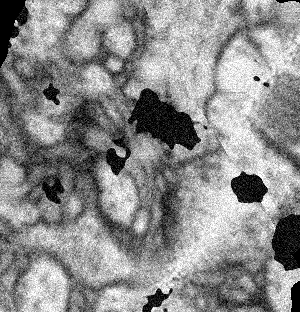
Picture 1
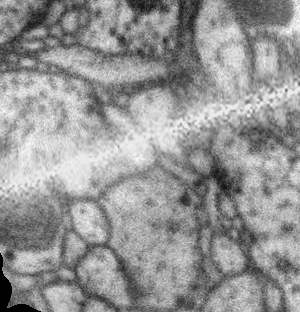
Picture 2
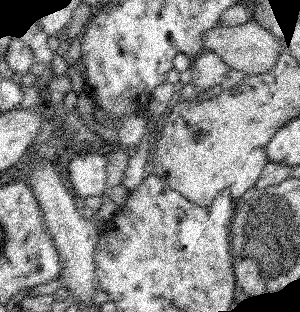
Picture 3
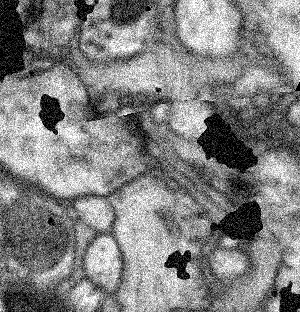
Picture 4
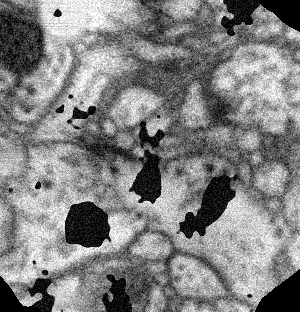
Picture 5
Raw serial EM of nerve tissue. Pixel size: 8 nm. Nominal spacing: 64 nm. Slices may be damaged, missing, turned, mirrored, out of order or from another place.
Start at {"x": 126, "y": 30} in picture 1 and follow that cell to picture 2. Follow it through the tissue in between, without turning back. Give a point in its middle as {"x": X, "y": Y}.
{"x": 229, "y": 260}

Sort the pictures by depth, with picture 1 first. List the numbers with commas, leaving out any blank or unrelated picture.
1, 4, 5, 3, 2

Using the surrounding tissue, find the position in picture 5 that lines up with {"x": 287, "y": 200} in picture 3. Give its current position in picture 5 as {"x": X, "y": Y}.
{"x": 148, "y": 299}

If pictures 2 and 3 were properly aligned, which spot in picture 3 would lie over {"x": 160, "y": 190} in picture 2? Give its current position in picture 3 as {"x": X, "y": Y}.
{"x": 172, "y": 163}

